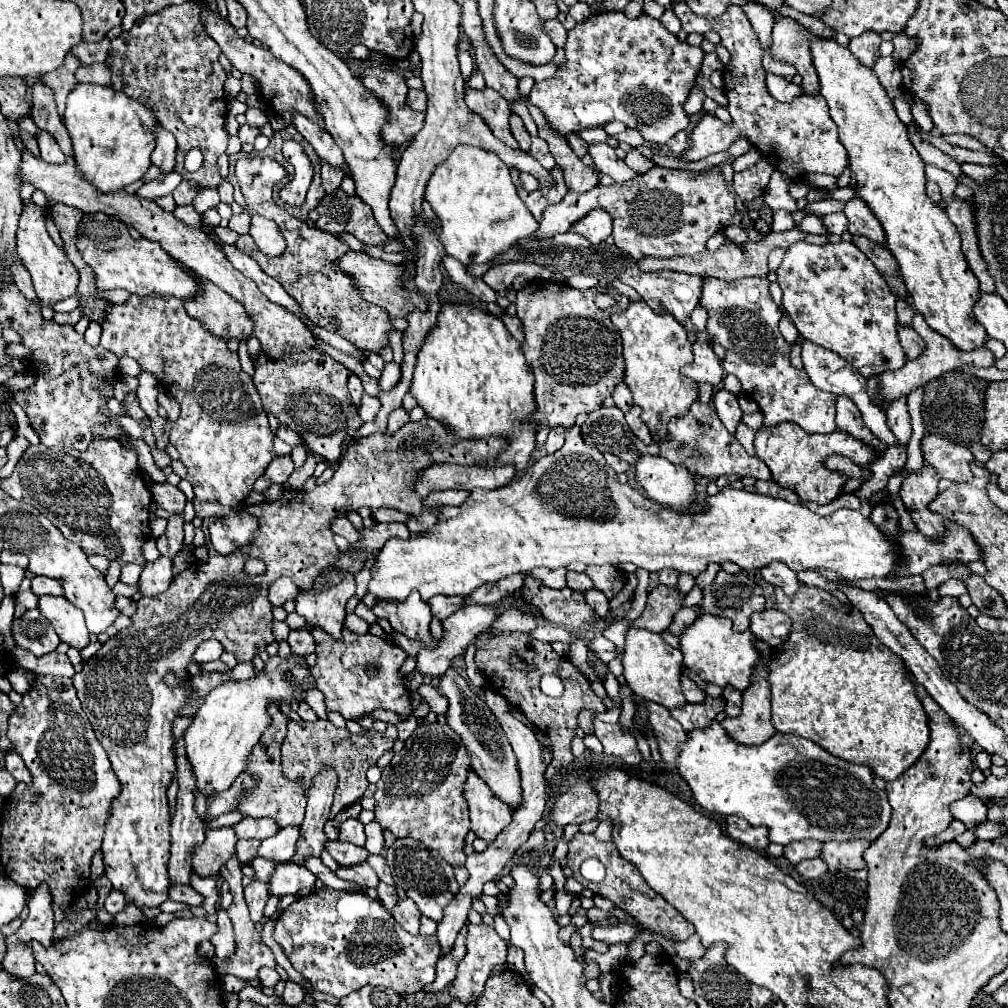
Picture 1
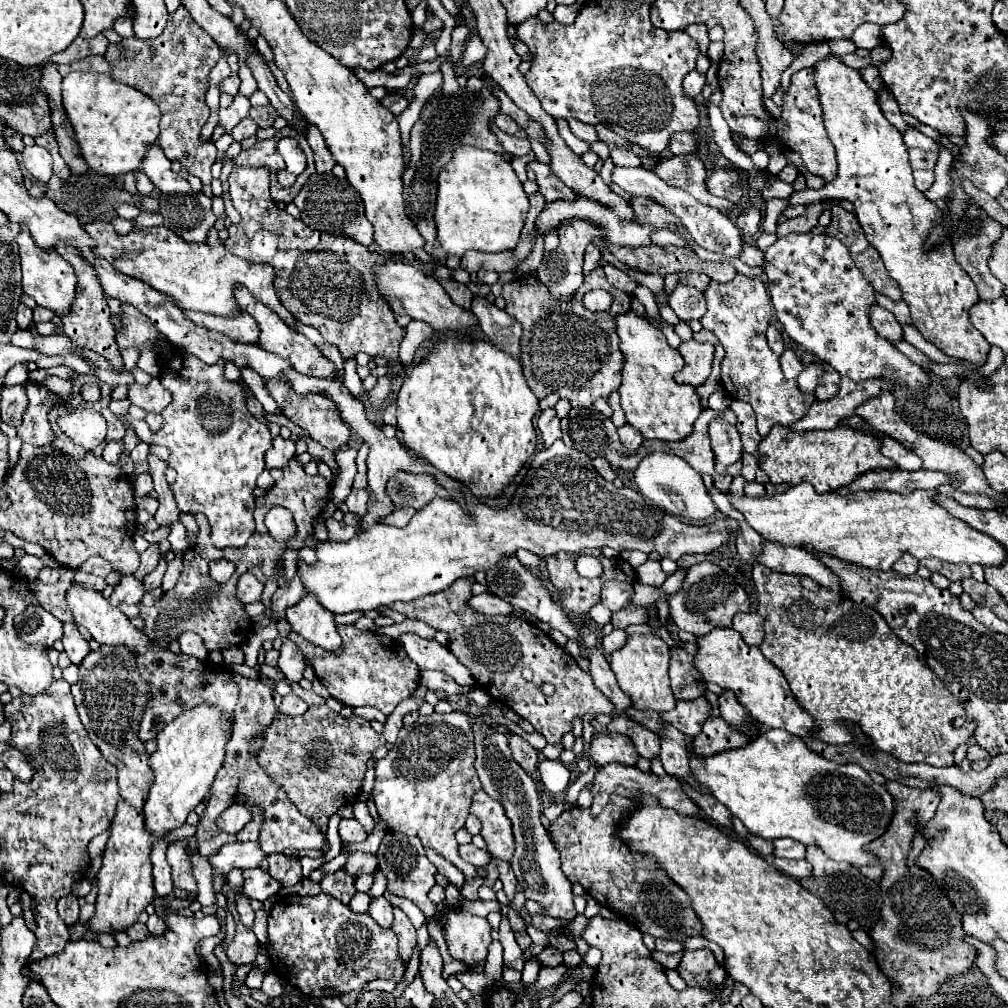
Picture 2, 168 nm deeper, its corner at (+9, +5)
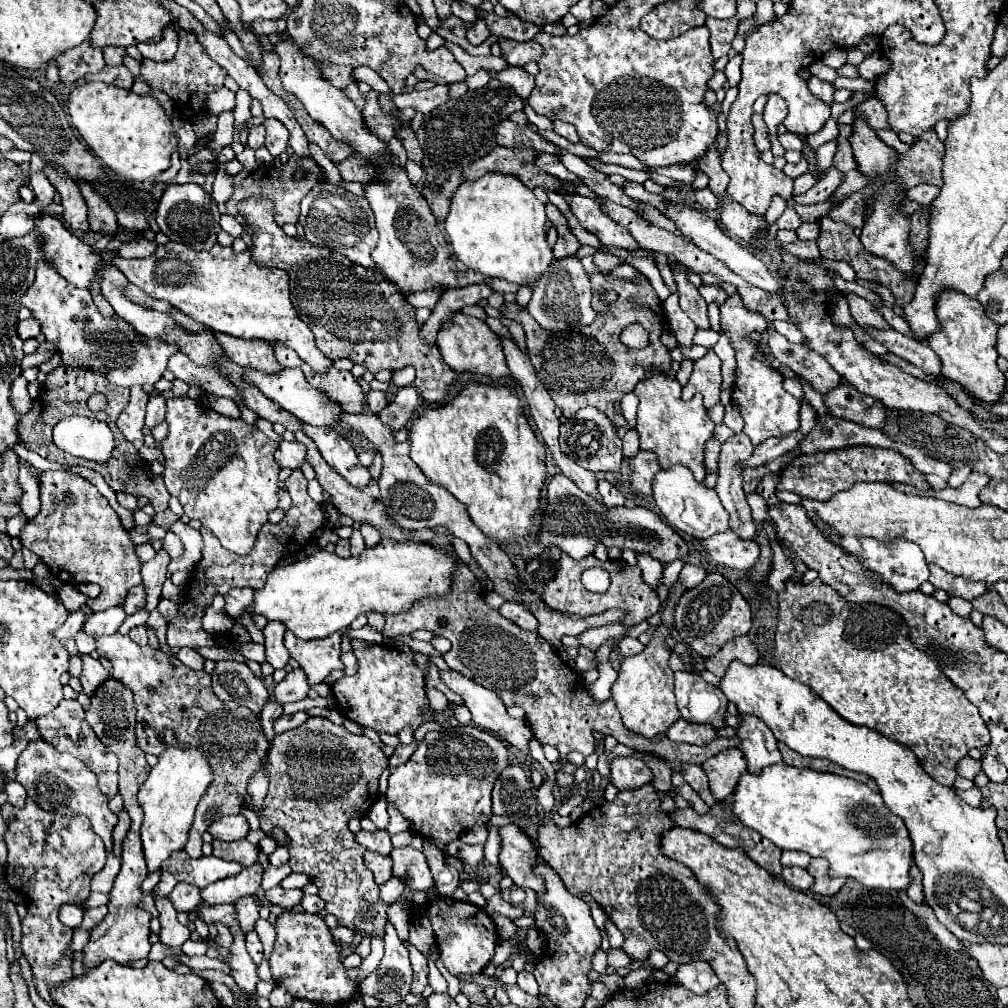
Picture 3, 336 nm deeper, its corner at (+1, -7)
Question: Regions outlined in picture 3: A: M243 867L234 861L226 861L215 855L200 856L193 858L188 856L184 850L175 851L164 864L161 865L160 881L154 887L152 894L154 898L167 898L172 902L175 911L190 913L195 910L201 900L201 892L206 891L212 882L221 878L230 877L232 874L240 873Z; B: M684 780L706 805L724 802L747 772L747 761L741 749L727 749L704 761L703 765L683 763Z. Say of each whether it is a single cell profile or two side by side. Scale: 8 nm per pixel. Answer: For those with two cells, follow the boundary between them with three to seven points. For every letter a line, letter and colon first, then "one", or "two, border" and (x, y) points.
A: two, border (201, 891), (194, 884), (184, 882), (180, 883), (167, 897)
B: two, border (701, 765), (707, 777), (711, 795), (716, 801)

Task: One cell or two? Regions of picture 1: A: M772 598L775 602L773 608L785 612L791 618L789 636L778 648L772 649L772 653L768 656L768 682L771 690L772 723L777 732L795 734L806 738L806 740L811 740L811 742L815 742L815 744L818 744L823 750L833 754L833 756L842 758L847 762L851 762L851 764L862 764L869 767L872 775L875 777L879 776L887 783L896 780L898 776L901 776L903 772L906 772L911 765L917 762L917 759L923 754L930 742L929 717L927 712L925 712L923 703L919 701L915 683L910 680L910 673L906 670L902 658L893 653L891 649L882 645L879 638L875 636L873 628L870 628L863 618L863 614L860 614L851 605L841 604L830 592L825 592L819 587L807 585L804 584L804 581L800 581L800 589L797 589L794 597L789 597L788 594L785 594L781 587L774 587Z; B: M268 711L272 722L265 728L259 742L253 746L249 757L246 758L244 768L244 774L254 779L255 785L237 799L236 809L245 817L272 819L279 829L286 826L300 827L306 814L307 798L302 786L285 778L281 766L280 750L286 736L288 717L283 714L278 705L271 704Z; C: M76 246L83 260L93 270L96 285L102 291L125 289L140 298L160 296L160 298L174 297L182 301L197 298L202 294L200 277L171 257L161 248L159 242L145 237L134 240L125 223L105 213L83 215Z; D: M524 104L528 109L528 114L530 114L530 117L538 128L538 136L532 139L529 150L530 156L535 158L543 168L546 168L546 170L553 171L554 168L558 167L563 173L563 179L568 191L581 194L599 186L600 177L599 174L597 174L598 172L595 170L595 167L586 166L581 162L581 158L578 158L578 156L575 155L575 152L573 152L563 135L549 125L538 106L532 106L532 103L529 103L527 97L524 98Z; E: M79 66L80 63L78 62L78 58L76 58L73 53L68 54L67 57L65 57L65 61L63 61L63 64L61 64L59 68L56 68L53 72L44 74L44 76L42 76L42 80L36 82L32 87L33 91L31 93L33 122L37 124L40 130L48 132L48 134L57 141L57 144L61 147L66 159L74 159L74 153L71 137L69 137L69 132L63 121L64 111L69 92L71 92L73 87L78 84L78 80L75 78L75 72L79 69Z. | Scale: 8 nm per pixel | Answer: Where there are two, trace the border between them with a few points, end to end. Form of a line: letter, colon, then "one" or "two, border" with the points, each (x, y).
A: one
B: one
C: one
D: two, border (538, 134), (547, 144), (547, 149), (554, 159), (556, 166)
E: two, border (42, 80), (52, 91), (56, 111), (62, 119)

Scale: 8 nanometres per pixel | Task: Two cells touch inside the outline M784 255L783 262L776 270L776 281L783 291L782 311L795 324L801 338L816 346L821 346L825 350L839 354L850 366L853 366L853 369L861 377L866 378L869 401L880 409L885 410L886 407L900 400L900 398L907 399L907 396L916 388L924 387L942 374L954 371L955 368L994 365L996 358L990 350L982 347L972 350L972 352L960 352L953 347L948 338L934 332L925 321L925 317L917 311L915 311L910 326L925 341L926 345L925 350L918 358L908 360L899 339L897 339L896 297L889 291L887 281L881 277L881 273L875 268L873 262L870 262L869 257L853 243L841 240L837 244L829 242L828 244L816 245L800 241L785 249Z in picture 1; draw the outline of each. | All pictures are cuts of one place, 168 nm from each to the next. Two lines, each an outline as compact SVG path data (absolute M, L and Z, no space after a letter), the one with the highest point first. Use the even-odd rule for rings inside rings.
M844 240L823 245L800 241L785 249L784 255L783 262L776 270L776 281L783 291L781 307L795 324L801 338L839 354L866 379L877 377L887 370L900 370L907 363L908 358L897 339L896 297L860 248Z
M915 311L913 319L910 324L911 328L919 334L919 337L925 341L925 350L915 360L908 360L900 370L887 370L877 377L867 379L866 390L869 401L878 406L880 409L892 405L893 402L900 400L900 398L907 399L907 396L920 386L925 386L927 383L936 380L949 371L954 371L958 367L988 367L994 365L996 358L994 354L985 347L977 348L972 352L960 352L953 347L948 338L944 338L941 334L937 334L929 327L925 317L920 312Z

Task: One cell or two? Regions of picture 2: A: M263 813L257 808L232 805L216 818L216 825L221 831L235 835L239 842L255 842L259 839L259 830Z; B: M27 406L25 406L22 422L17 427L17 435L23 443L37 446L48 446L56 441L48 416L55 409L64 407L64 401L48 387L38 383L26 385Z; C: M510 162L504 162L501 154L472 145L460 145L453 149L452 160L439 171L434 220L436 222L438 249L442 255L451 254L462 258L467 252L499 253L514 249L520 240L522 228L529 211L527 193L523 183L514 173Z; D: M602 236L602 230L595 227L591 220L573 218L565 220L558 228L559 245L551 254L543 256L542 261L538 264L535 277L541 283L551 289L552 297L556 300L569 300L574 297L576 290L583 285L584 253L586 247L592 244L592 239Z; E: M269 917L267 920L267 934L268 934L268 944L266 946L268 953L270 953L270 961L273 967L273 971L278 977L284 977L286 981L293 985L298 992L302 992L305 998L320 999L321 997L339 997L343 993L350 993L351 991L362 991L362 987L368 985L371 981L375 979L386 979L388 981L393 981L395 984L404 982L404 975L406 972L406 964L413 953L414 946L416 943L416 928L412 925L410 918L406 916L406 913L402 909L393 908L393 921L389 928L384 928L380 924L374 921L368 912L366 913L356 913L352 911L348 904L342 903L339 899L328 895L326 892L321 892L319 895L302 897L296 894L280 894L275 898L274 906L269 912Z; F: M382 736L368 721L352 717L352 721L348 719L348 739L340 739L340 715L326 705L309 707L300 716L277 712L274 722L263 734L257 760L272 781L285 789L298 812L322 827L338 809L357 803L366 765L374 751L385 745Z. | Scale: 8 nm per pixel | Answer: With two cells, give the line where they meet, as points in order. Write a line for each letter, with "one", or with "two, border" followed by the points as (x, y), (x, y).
A: two, border (250, 809), (250, 820), (236, 834)
B: one
C: one
D: one
E: two, border (388, 928), (397, 936), (399, 955), (406, 962)
F: one

